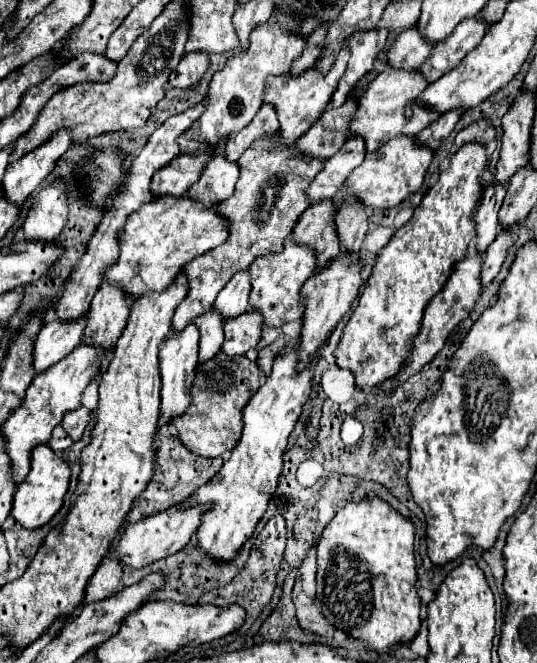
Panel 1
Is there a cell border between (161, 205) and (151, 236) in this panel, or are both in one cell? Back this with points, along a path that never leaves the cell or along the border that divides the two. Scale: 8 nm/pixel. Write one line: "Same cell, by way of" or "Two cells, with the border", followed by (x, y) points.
Same cell, by way of (154, 216)

